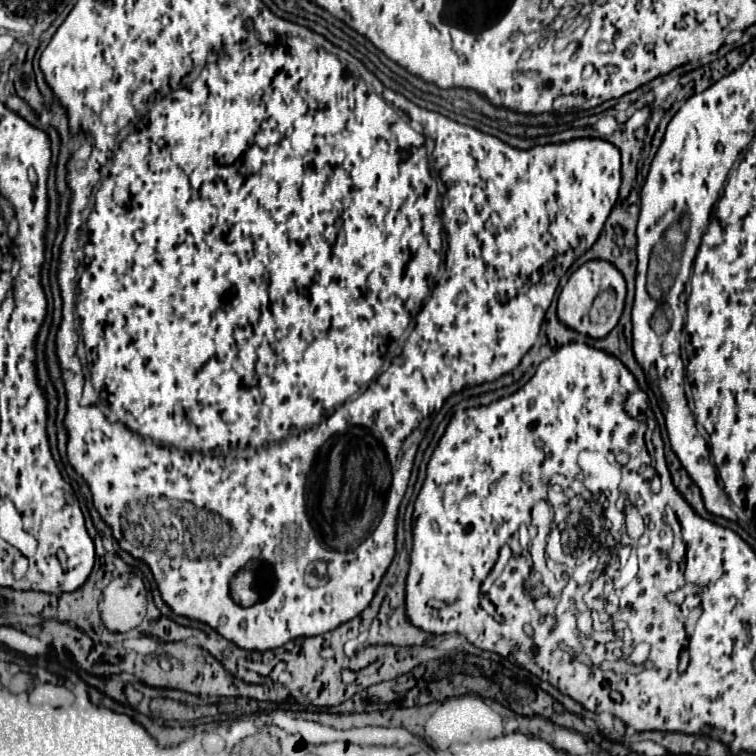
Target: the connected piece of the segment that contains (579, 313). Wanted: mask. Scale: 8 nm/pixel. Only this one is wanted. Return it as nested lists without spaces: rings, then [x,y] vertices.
[[[592,260],[580,266],[562,288],[558,298],[558,318],[564,326],[598,340],[608,336],[610,330],[618,324],[618,318],[624,308],[624,296],[626,282],[622,274],[606,260]]]

